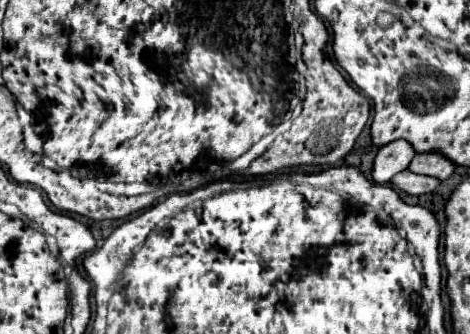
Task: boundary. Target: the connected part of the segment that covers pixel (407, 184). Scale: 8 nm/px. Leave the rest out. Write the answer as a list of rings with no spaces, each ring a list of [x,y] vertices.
[[[402,171],[398,175],[394,175],[392,179],[392,185],[396,185],[400,191],[408,193],[408,195],[424,195],[424,193],[432,193],[440,181],[434,179],[434,177],[428,177],[428,175],[416,175],[412,171]]]

